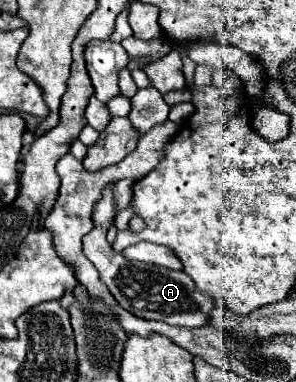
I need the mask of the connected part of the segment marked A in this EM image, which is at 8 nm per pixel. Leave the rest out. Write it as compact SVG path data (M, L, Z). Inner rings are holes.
M108 183L108 187L102 191L102 199L94 203L94 211L92 211L94 229L88 235L84 235L84 239L82 239L84 255L98 269L102 283L110 289L114 299L132 315L138 315L142 319L164 321L164 323L178 325L178 327L206 325L210 311L214 309L214 303L204 293L196 291L192 279L188 279L188 275L184 275L184 271L172 271L166 267L156 267L152 263L128 261L120 253L112 251L112 246L106 241L106 233L116 217L116 201L114 201L114 193L112 193L114 185L116 183ZM136 301L140 301L142 307L136 307Z

